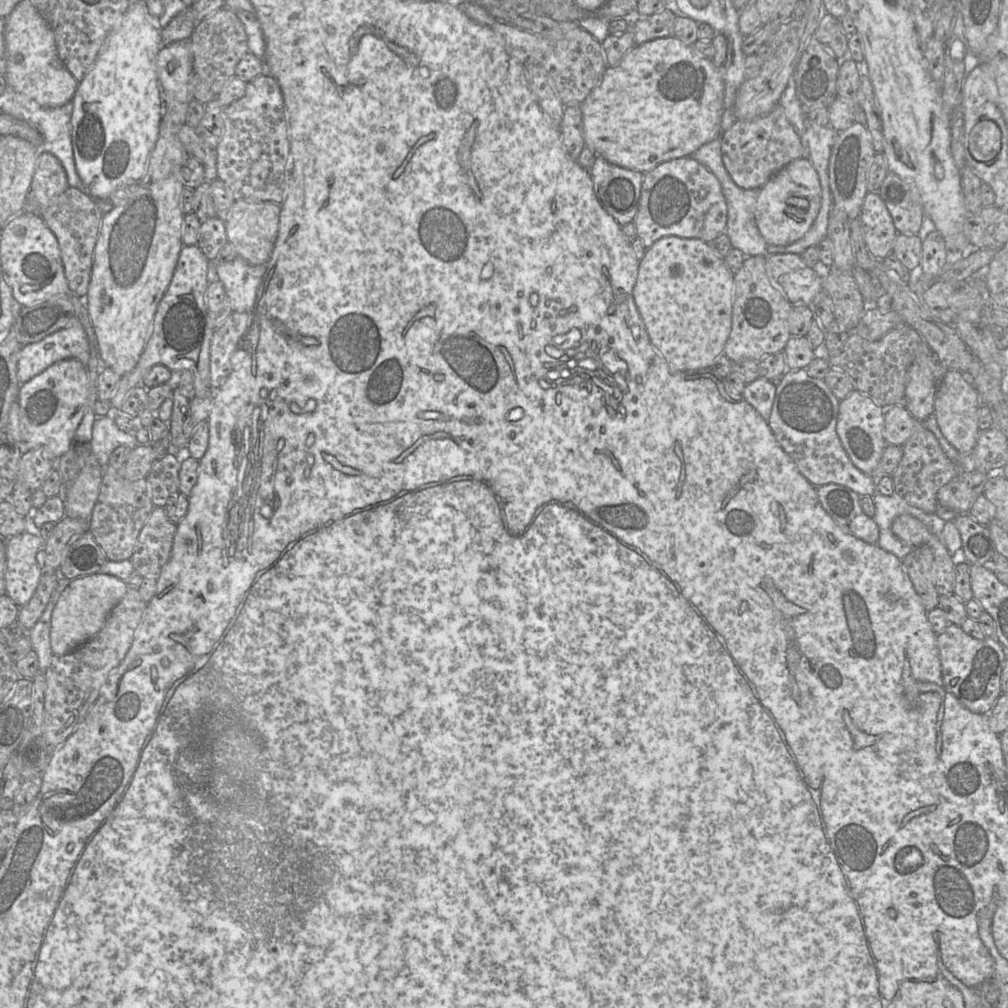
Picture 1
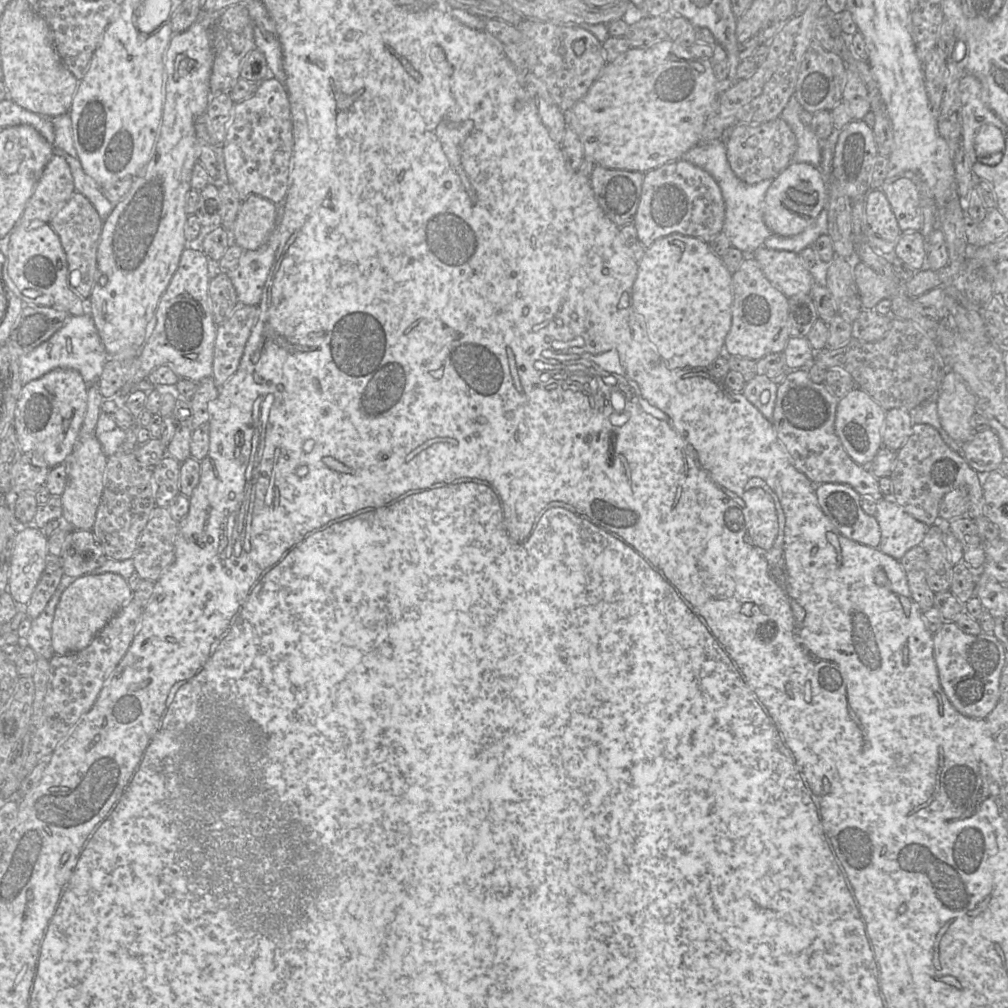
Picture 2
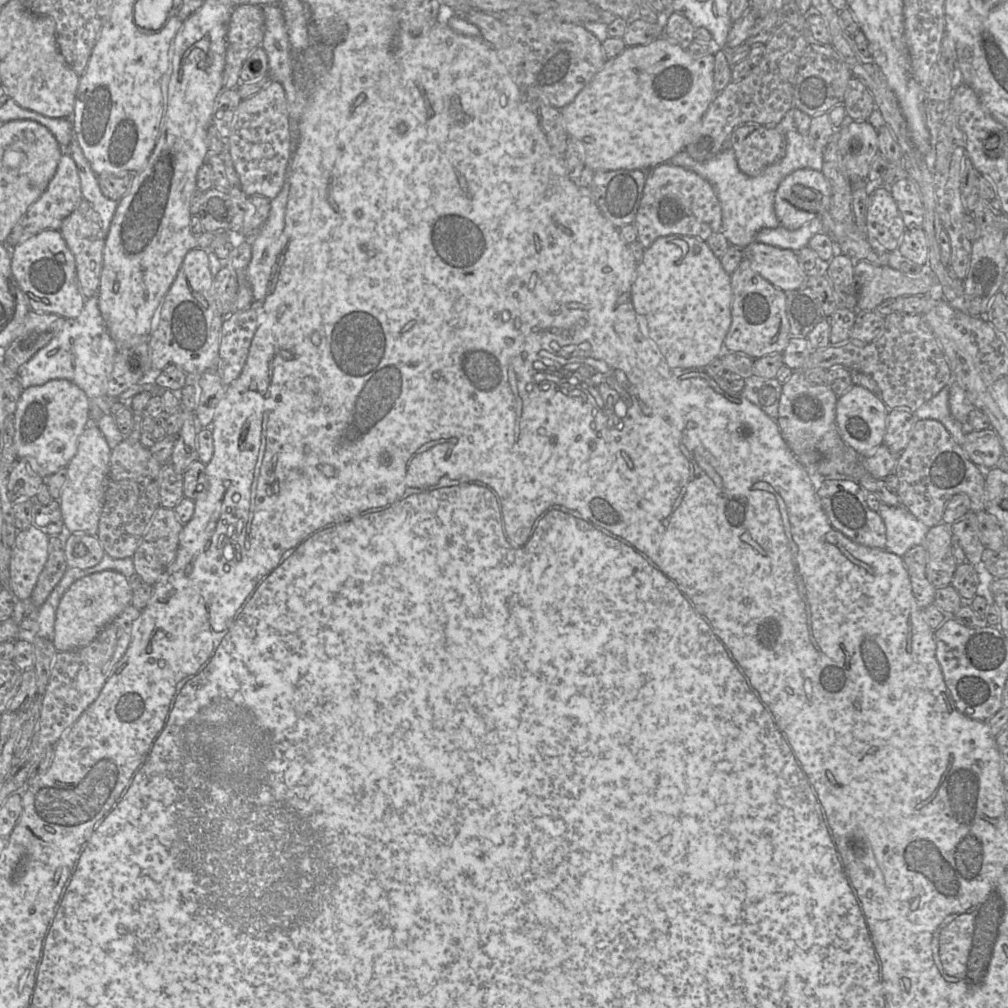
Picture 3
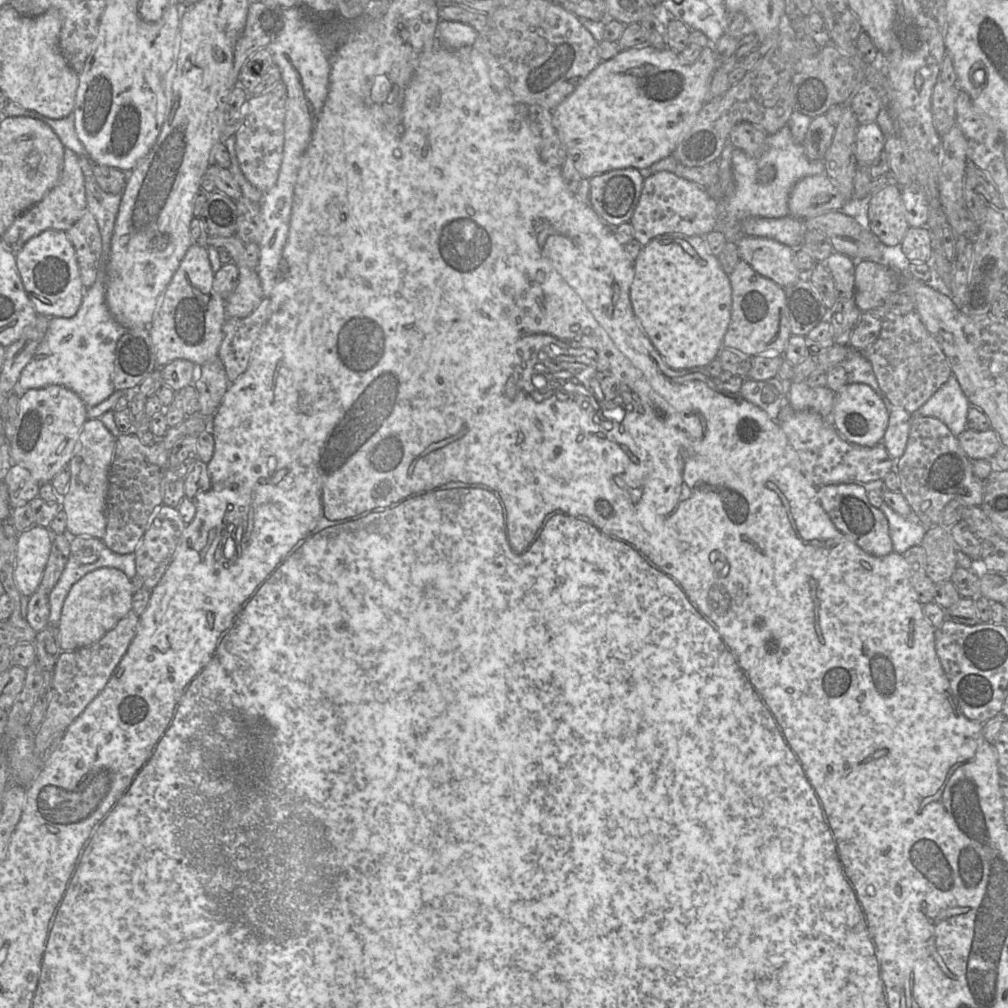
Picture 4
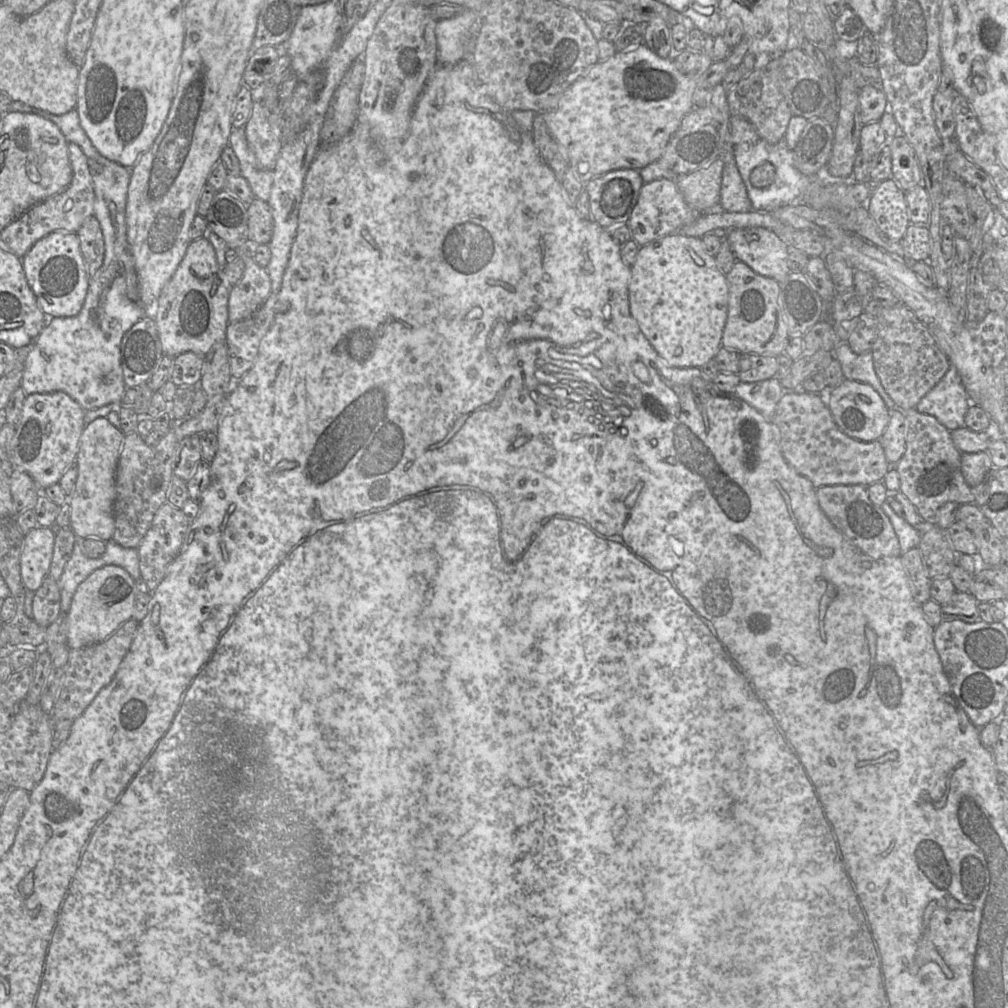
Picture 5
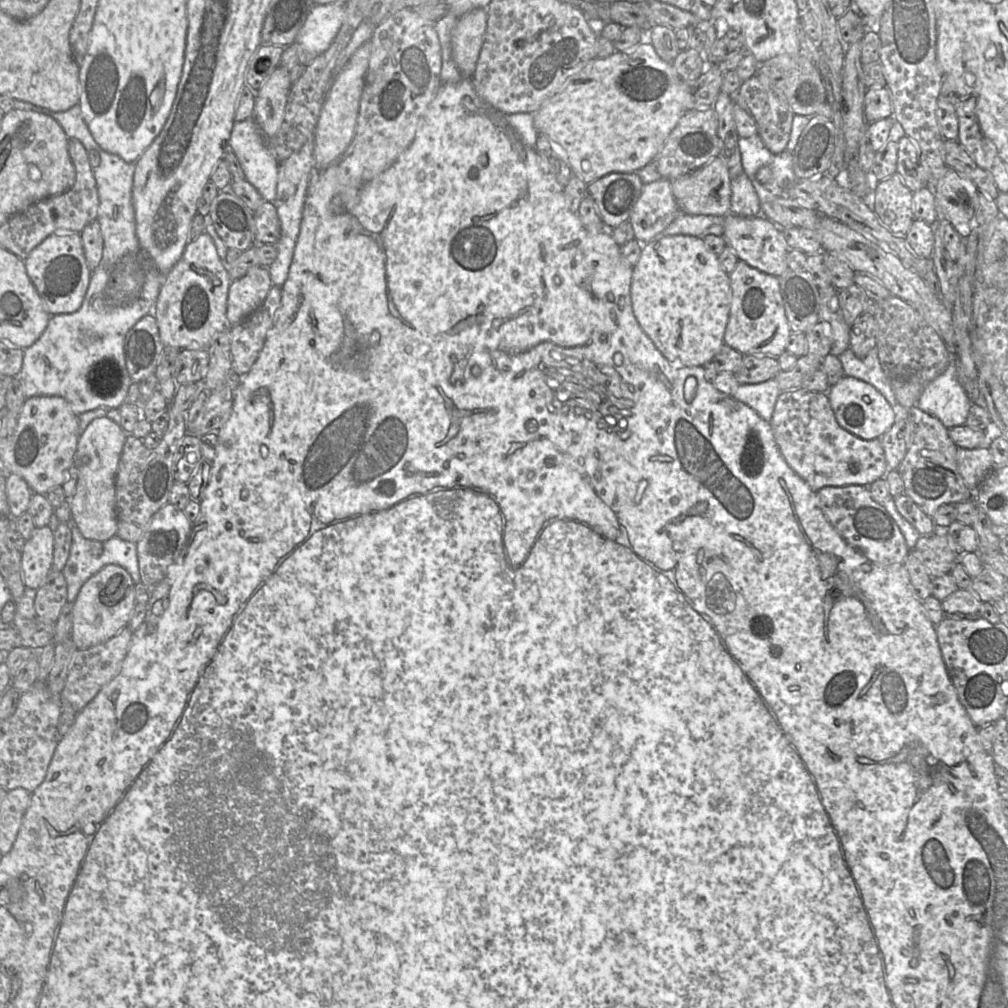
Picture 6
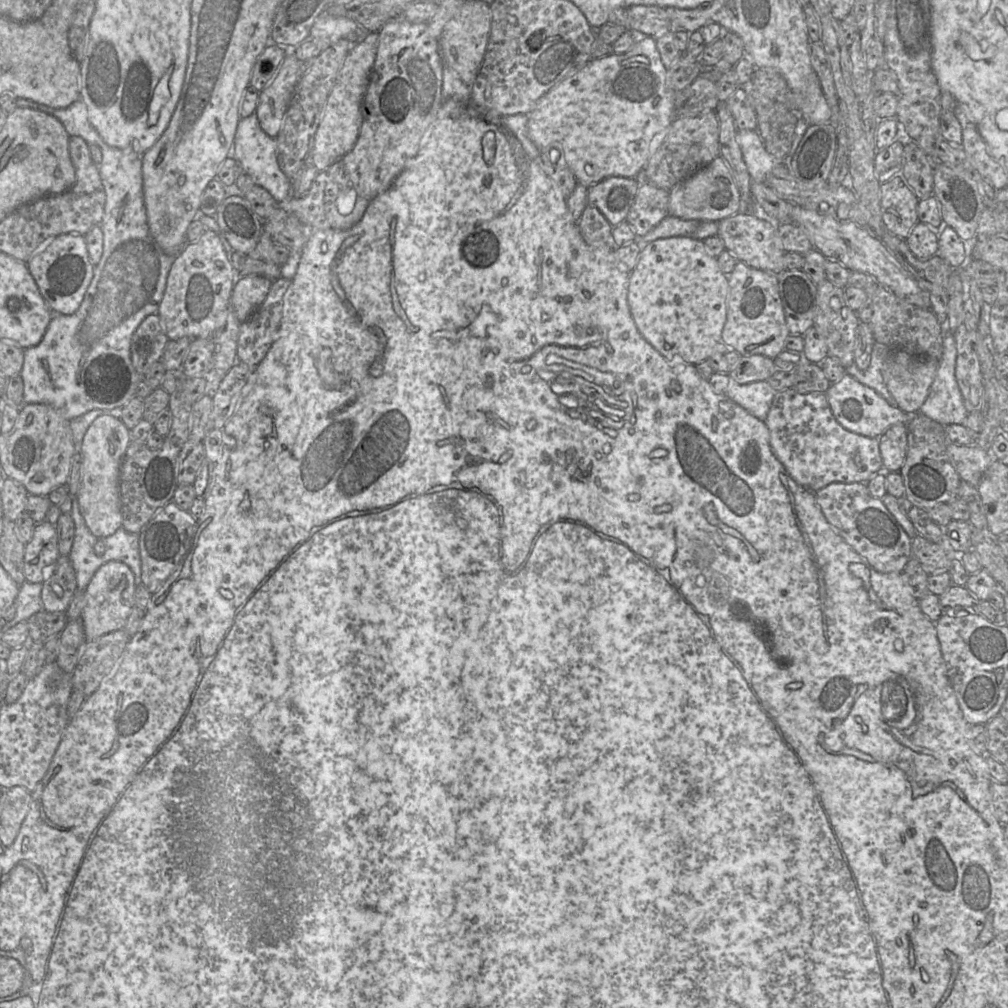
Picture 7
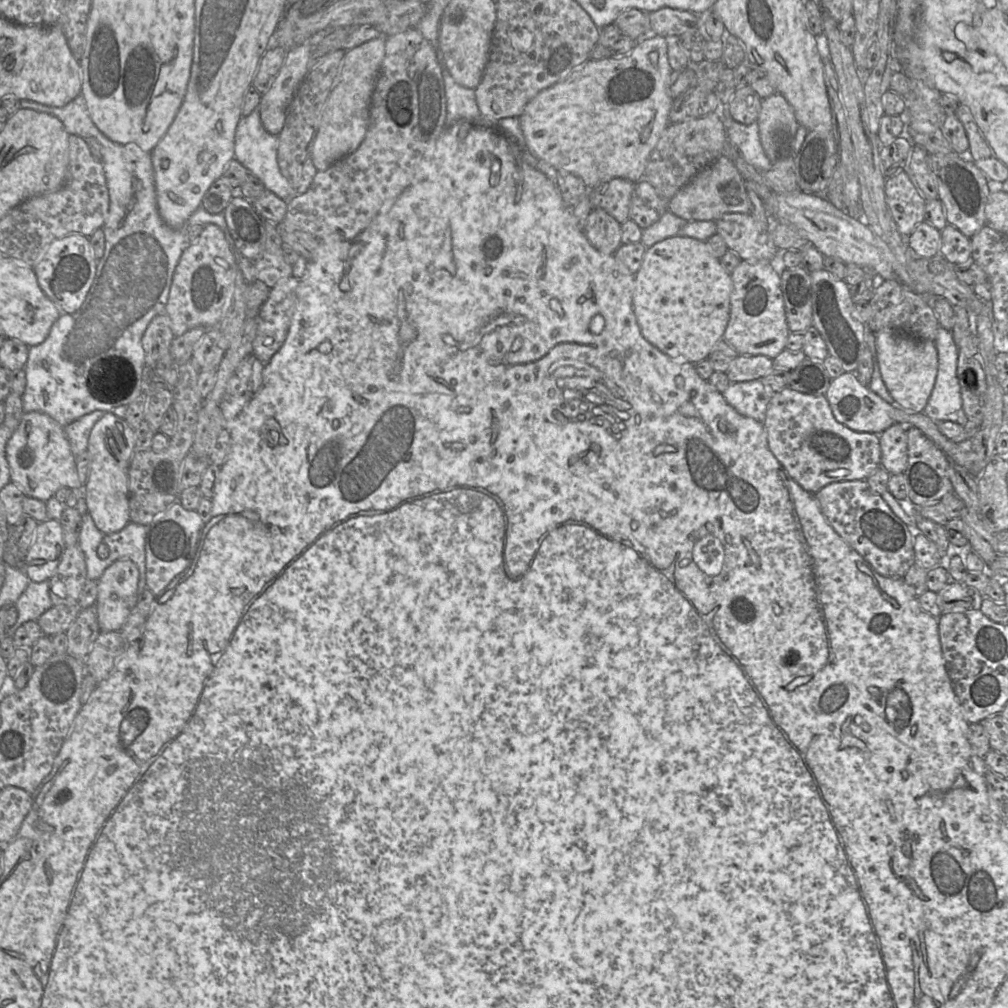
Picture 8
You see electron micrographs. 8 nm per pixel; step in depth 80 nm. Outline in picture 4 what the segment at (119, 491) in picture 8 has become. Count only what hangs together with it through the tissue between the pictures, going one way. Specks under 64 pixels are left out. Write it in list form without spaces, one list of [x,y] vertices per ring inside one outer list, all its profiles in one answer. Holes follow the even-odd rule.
[[[99,418],[88,419],[82,427],[78,448],[68,464],[69,486],[61,499],[61,508],[67,518],[66,530],[71,538],[94,537],[102,540],[105,535],[109,472],[116,442],[117,438]]]

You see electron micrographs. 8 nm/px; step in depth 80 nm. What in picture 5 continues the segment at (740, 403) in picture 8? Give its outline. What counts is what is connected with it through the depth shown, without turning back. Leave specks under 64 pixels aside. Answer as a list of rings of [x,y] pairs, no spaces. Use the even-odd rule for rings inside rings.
[[[773,377],[757,382],[741,381],[734,395],[773,422],[777,405],[784,392],[779,378]]]

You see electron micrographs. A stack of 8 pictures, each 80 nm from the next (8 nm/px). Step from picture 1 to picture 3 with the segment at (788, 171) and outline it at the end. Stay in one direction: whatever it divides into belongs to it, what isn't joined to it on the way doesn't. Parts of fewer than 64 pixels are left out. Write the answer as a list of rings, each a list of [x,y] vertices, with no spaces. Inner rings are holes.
[[[798,169],[787,175],[779,184],[774,198],[774,210],[782,227],[796,230],[805,223],[828,212],[831,203],[831,187],[821,171]]]

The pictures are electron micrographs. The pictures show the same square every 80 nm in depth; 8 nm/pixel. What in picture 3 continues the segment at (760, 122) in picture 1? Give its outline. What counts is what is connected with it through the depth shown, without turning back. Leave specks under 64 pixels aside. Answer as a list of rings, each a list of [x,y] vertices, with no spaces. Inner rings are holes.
[[[756,123],[742,124],[730,135],[737,165],[741,172],[750,177],[760,175],[768,166],[780,160],[786,151],[785,135],[776,127],[765,127]]]

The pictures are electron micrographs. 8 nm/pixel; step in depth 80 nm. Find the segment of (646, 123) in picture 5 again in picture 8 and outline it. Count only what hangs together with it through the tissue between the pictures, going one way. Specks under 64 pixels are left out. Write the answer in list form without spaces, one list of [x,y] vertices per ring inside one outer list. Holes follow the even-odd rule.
[[[655,35],[640,43],[636,43],[630,53],[625,56],[610,56],[601,60],[589,58],[583,65],[574,69],[564,80],[542,90],[527,103],[522,114],[519,116],[526,146],[537,159],[545,161],[557,170],[557,172],[567,172],[580,177],[588,190],[613,178],[623,178],[633,183],[639,182],[643,178],[652,150],[670,124],[669,112],[673,99],[667,93],[667,85],[671,72],[672,68],[668,61],[666,37],[660,35]]]

